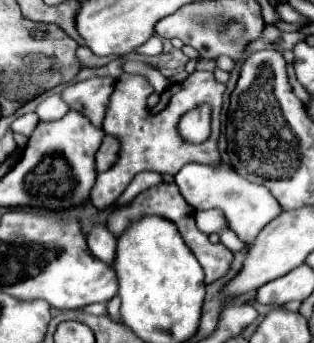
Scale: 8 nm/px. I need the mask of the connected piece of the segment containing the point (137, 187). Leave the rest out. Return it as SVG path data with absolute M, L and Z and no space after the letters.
M141 171L141 173L137 173L135 179L129 183L129 187L123 191L123 195L117 199L115 207L117 207L117 205L123 205L125 201L129 203L137 193L141 193L141 191L145 191L145 189L149 189L149 187L161 183L161 181L163 181L161 175L155 173L155 171Z

